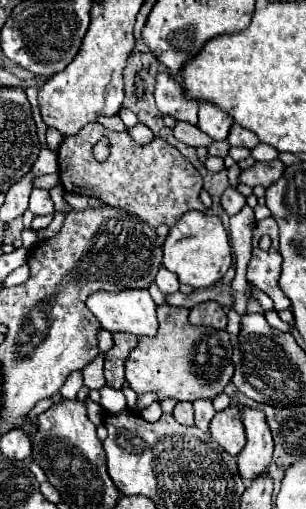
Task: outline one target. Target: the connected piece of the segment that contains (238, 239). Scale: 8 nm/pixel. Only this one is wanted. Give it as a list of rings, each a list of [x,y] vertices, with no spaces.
[[[244,207],[240,213],[230,217],[230,245],[234,249],[234,259],[236,259],[236,277],[232,281],[234,291],[236,291],[234,309],[240,315],[246,313],[246,305],[248,305],[244,299],[244,291],[248,287],[246,267],[248,267],[250,251],[252,251],[252,229],[254,229],[252,207]]]

